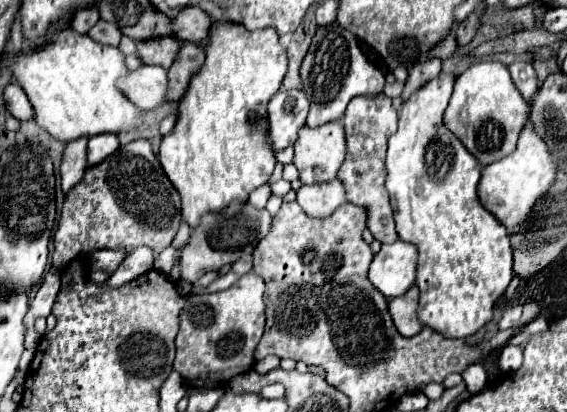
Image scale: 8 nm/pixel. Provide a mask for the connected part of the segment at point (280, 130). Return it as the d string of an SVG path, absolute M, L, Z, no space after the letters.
M300 89L280 91L268 103L268 133L274 151L294 145L298 129L306 125L310 101Z

